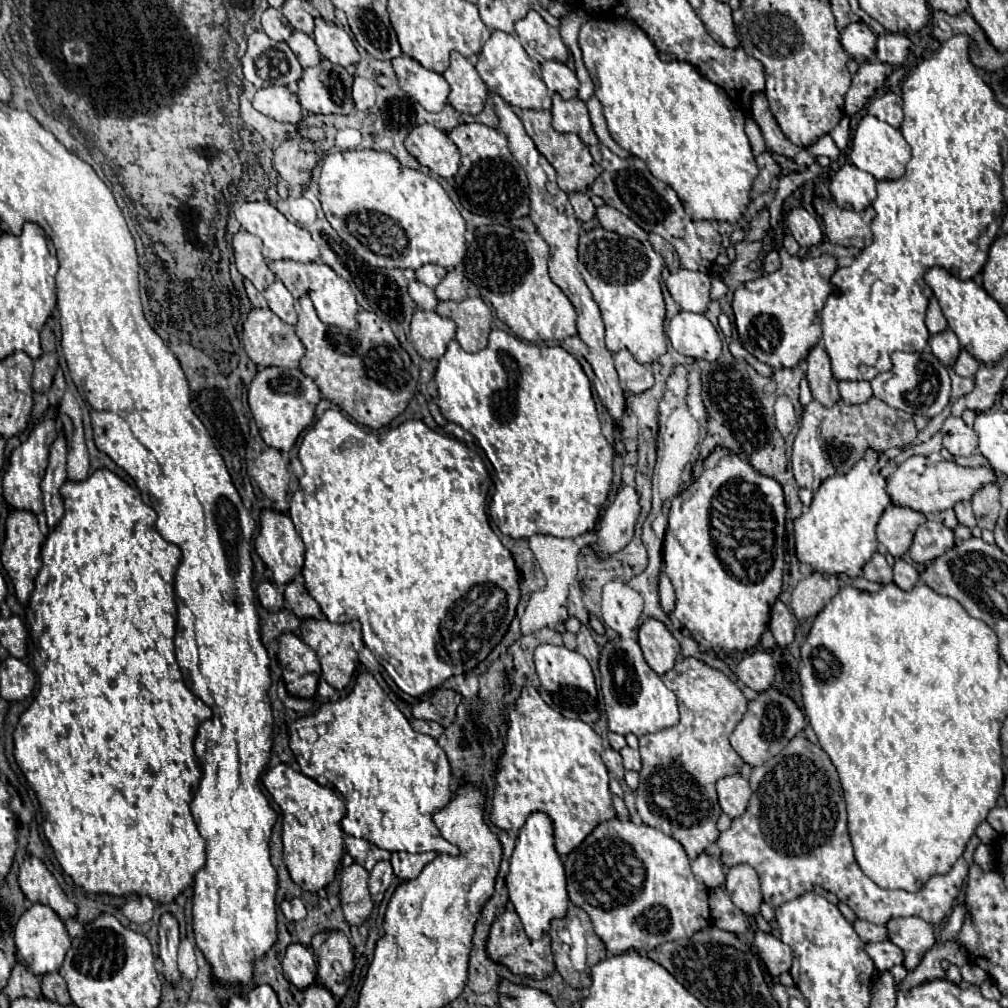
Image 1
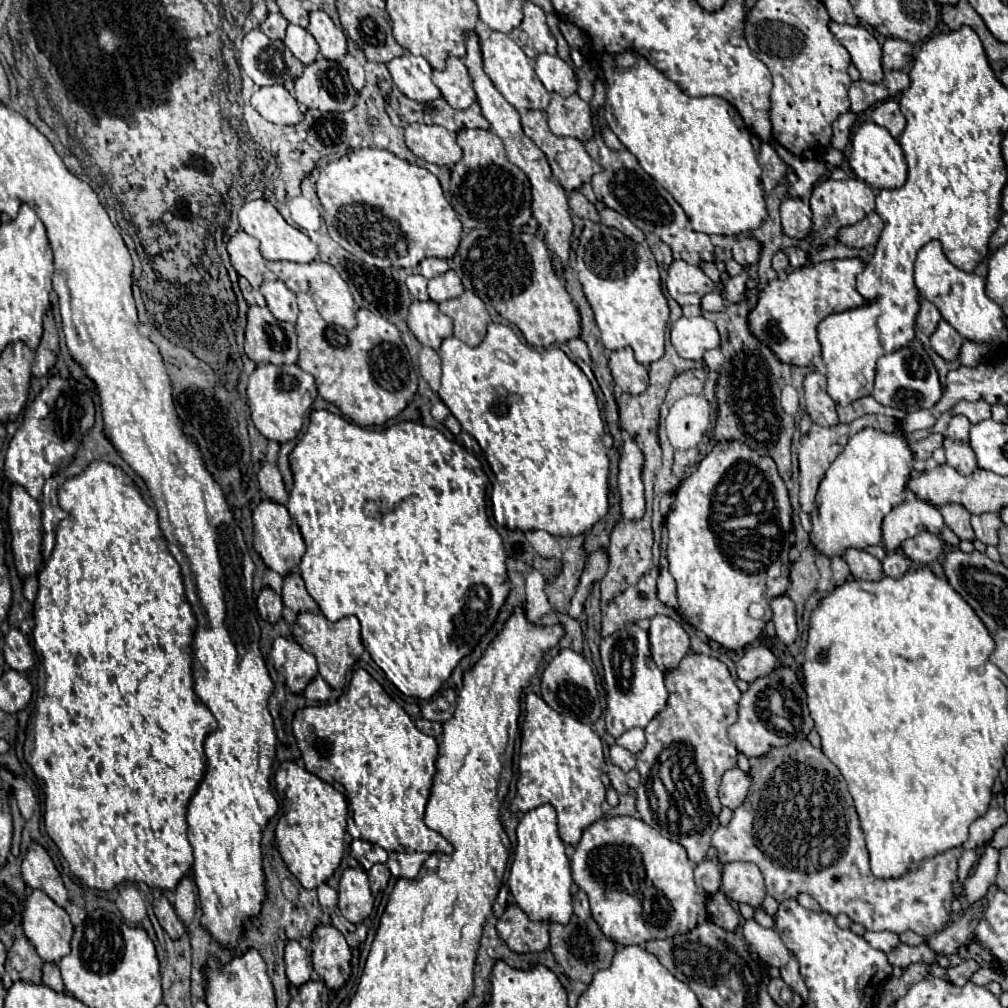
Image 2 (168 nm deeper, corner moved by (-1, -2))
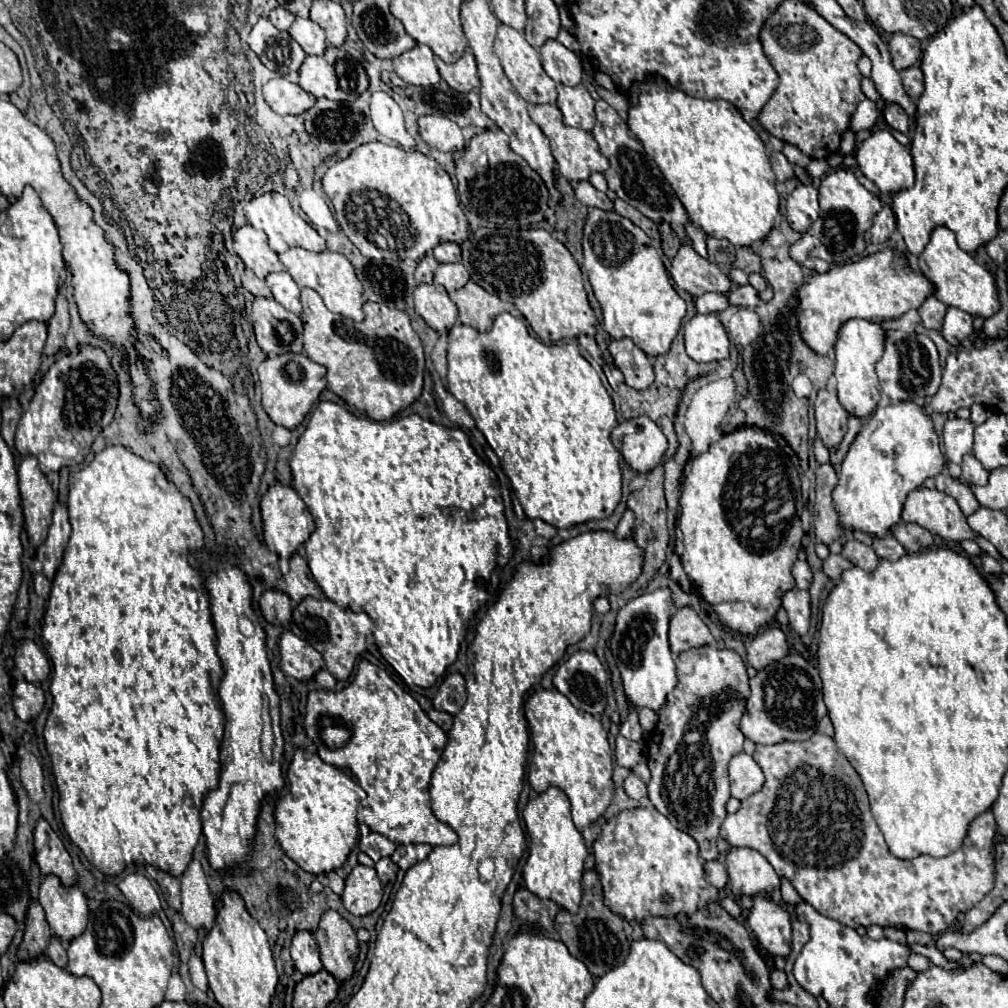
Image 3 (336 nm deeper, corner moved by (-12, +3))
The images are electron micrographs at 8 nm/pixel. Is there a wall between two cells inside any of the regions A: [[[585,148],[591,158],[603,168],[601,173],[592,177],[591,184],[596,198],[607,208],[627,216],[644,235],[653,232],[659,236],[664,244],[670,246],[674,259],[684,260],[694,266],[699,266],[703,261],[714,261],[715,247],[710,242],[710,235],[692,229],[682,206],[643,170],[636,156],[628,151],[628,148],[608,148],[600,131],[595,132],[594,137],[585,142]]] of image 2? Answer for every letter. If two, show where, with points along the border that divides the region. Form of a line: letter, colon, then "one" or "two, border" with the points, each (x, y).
A: one

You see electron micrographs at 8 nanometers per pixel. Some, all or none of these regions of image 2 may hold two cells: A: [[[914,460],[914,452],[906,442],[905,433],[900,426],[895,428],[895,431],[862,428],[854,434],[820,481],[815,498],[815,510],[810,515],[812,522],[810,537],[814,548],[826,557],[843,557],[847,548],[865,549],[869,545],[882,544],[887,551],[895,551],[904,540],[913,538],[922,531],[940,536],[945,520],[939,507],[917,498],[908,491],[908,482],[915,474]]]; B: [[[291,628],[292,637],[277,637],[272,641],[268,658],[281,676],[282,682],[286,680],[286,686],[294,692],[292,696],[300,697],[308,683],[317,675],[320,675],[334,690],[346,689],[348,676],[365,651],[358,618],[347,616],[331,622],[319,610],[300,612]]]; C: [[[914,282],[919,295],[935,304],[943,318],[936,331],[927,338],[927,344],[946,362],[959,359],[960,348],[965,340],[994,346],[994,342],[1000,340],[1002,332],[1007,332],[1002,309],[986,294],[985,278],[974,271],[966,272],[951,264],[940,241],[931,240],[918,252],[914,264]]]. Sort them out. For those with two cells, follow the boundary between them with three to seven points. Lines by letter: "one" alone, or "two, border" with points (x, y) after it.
A: two, border (909, 493), (882, 519), (882, 543)
B: two, border (292, 637), (315, 659), (319, 674)
C: two, border (943, 319), (954, 328), (965, 339)

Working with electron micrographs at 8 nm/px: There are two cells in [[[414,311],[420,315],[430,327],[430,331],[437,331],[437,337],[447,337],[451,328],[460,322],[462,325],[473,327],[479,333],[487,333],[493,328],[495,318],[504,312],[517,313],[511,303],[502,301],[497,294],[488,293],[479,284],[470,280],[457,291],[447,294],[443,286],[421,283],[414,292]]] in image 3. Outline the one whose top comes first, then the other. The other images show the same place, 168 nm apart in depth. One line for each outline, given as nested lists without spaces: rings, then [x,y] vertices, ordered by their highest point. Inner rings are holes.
[[[473,280],[451,292],[449,298],[457,306],[458,322],[473,327],[479,333],[490,331],[500,313],[517,313],[511,303],[502,301],[497,294],[488,293]]]
[[[421,283],[414,292],[414,311],[430,327],[437,337],[447,337],[451,328],[458,323],[457,306],[443,286]]]

